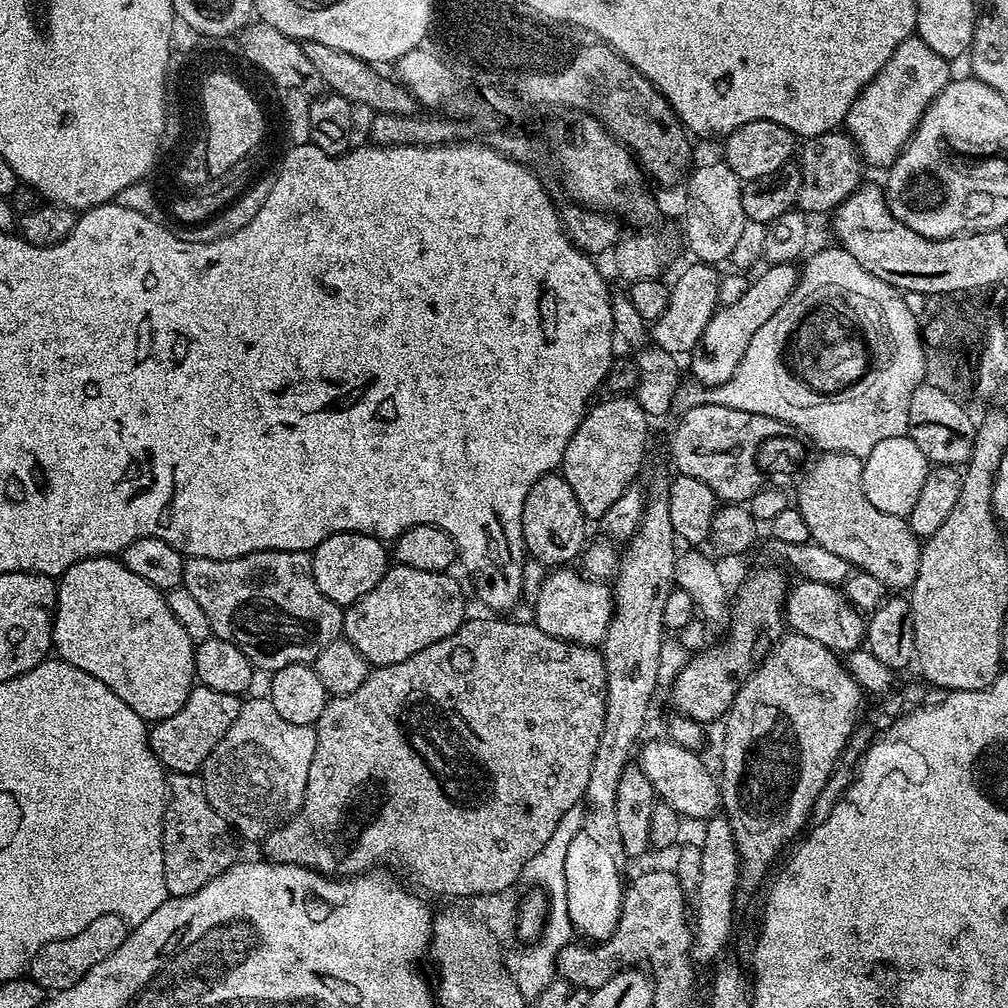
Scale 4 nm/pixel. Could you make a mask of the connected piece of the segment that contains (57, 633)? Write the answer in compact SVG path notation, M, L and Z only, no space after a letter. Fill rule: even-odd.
M112 556L86 558L59 577L56 614L52 617L52 643L59 659L98 678L98 682L114 690L114 694L118 694L118 698L145 722L165 720L178 714L196 680L195 647L190 634L178 626L178 618L170 614L164 592L146 582L146 578L138 578L134 570L126 570L124 563Z

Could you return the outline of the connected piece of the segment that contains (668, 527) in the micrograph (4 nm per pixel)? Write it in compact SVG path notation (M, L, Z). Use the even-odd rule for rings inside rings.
M652 476L646 483L644 517L631 540L627 541L625 548L628 549L625 552L623 549L619 557L614 573L616 584L611 585L613 615L602 645L607 678L606 718L587 782L583 829L570 842L564 865L567 913L573 929L590 942L608 940L621 916L624 881L620 878L616 856L621 857L623 851L616 822L616 792L622 774L630 764L630 754L633 755L641 739L652 696L660 684L658 659L666 636L666 600L676 583L674 570L678 555L678 537L670 522L669 483L669 477L664 476ZM590 828L606 828L606 836Z

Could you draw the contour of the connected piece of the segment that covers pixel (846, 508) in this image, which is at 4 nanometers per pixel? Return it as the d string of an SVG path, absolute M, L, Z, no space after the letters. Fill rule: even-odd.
M825 452L817 457L812 469L808 473L803 473L805 476L800 484L800 493L794 496L795 507L800 509L802 518L806 518L809 537L826 550L845 558L855 569L873 574L878 582L882 582L885 589L892 592L909 591L917 580L922 544L919 537L914 535L907 519L882 512L866 498L863 484L864 460L861 457L845 452Z

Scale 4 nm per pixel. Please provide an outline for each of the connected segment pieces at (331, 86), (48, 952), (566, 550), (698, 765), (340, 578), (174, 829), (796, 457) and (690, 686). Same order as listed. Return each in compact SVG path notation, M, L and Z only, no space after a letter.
M303 41L304 49L306 50L306 58L310 58L311 64L314 65L314 70L318 70L320 75L321 85L325 89L337 92L342 98L351 100L353 105L361 106L365 104L366 107L372 108L373 113L389 112L390 114L402 114L403 116L413 115L417 111L418 103L407 88L400 83L399 79L393 78L391 75L383 76L383 71L377 70L373 65L369 64L367 60L359 60L354 58L354 54L343 52L342 50L334 50L334 46L322 46L322 42Z
M102 914L102 918L94 918L94 922L90 922L82 934L74 934L74 938L62 938L42 946L42 950L38 950L28 965L27 975L49 993L66 990L82 979L90 966L98 966L98 962L110 958L110 954L114 954L114 950L126 942L129 931L130 925L118 914Z
M563 475L543 476L534 482L522 510L524 547L531 559L539 560L545 566L571 565L572 559L576 555L577 559L586 548L584 524L586 517L582 506L578 506L578 498L574 498L574 490L570 490L570 482L566 482Z
M667 738L661 740L645 739L639 745L638 765L650 780L655 795L663 803L668 804L672 809L680 813L681 817L692 820L707 821L721 811L720 785L717 777L708 773L706 765L700 761L701 757L695 752L686 750L682 746L672 743Z
M339 532L330 534L310 555L314 582L318 582L318 590L330 598L330 602L347 606L354 603L362 594L374 590L378 582L390 567L390 552L386 549L385 541L376 540L373 536L357 532Z
M173 772L168 776L168 805L164 811L164 833L162 834L162 846L164 847L164 873L166 874L166 890L169 897L189 896L206 882L218 878L218 874L226 871L230 865L237 863L241 855L240 848L236 845L237 833L231 824L217 814L214 806L206 798L204 781L199 775L191 772Z
M699 404L683 409L679 415L680 421L672 432L672 460L677 468L675 471L681 476L706 482L706 486L710 486L710 490L714 490L721 501L750 501L763 488L787 485L787 480L796 471L801 471L800 463L804 460L806 441L794 426L778 418L766 418L766 414L750 414L746 410L734 410L721 404Z
M764 568L754 573L739 590L730 604L730 619L726 624L728 637L717 648L708 646L695 653L688 665L676 675L670 685L672 704L677 713L701 722L719 721L731 708L736 689L756 670L756 665L785 635L784 601L790 583L778 570Z

